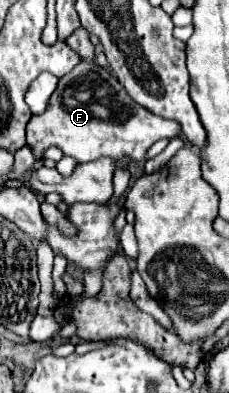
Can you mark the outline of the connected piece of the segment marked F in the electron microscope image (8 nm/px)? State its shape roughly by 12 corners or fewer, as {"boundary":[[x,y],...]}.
{"boundary":[[80,61],[32,115],[26,145],[78,163],[140,161],[176,121]]}

